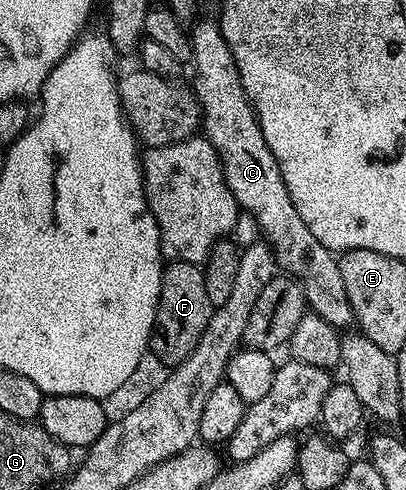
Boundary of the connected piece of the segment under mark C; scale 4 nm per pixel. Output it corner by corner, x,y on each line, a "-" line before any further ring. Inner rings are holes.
214,17
202,18
189,30
191,62
195,66
193,89
203,109
202,133
211,141
221,160
223,175
240,211
247,211
256,218
260,235
274,250
278,269
302,284
310,313
321,316
333,327
347,328
343,326
355,322
355,313
345,293
345,280
341,280
339,258
325,248
325,244
309,232
309,224
297,216
279,162
273,152
269,152
269,144
265,144
261,124
241,84
233,52
229,52
229,44
225,44
223,29

